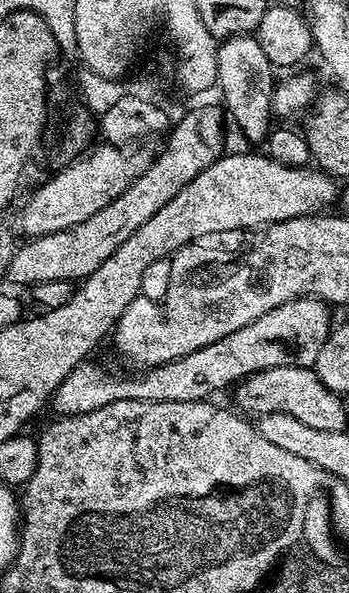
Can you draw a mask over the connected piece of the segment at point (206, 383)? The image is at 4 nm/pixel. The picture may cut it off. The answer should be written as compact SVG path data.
M302 295L300 299L293 301L285 301L285 305L277 305L277 309L269 309L269 313L261 313L261 317L257 317L257 321L253 321L249 325L241 325L241 329L235 330L234 333L229 333L229 337L221 337L221 341L213 341L213 345L205 345L205 349L197 349L193 353L189 353L185 357L181 357L177 361L169 361L163 363L160 367L148 367L142 373L135 373L139 375L118 375L115 371L110 371L103 363L91 363L92 361L84 361L79 363L74 369L73 373L69 373L69 377L65 377L65 381L61 381L61 385L56 389L54 395L51 396L49 404L50 410L55 410L54 413L59 417L66 417L69 415L80 415L81 413L89 413L101 409L105 405L109 405L113 401L125 401L126 399L140 399L141 401L153 401L154 403L172 403L173 401L193 401L194 403L202 403L210 400L217 391L223 391L234 388L240 381L247 379L251 375L256 375L259 371L265 369L277 369L278 367L310 367L314 368L317 361L317 355L321 352L321 347L325 345L326 339L330 336L333 328L333 321L331 321L332 308L324 303L322 299L316 299L314 295Z

